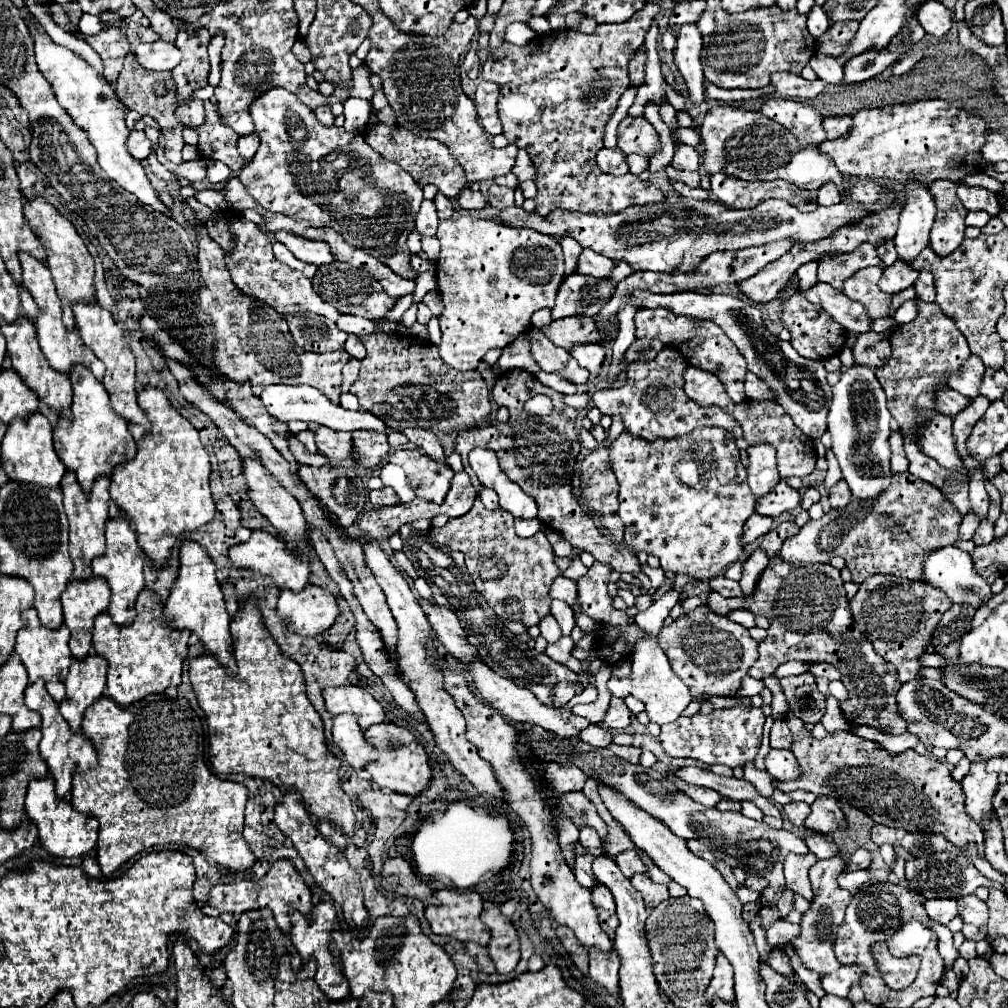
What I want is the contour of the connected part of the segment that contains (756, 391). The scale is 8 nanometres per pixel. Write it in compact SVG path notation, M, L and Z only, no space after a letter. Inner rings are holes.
M748 372L746 374L746 396L750 400L774 400L774 394L770 392L770 388L766 386L766 382L762 382L756 374Z

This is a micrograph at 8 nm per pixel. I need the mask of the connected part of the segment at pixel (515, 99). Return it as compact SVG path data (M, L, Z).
M646 3L640 12L622 24L604 24L598 28L598 34L582 34L578 30L550 30L546 34L534 36L528 44L516 46L504 42L500 48L494 48L488 60L482 66L482 78L500 86L498 98L498 116L504 128L504 136L510 144L524 148L534 166L536 166L536 212L540 216L550 214L554 208L572 210L572 212L622 212L634 204L662 202L664 194L650 182L640 180L630 172L620 176L606 176L598 170L594 154L604 148L604 126L614 114L616 104L624 90L630 86L628 78L628 60L636 48L644 44L644 36L660 12L656 3Z

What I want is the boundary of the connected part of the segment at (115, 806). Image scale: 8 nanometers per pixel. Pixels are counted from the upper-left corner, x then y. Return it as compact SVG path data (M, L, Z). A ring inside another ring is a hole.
M102 696L84 712L82 732L96 746L98 766L94 770L78 770L74 774L72 804L78 812L94 814L100 822L96 852L104 876L110 876L138 852L170 842L182 842L190 848L196 848L212 858L218 866L226 866L234 872L244 872L254 866L254 854L242 836L248 788L240 782L220 780L208 770L204 764L202 722L186 698L144 698L122 708L108 696Z

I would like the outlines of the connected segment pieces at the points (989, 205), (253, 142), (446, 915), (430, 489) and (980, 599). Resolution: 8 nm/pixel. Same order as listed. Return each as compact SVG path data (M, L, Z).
M958 184L958 198L970 212L984 210L990 216L998 216L1002 212L998 196L986 188L970 188L964 184Z
M256 132L246 134L246 136L240 136L240 140L238 140L238 150L240 150L240 154L242 154L242 158L244 158L246 162L256 154L258 144L260 144L260 138L258 138Z
M438 890L436 898L438 904L428 904L424 912L434 934L452 936L460 942L478 942L482 946L488 944L490 932L480 920L482 898L478 892Z
M418 450L392 452L390 462L404 468L416 496L434 500L436 504L444 502L450 490L450 482L454 478L454 470L448 464L434 462L430 456Z
M956 546L932 552L924 562L924 578L928 584L946 592L952 602L982 606L990 596L990 586L974 572L970 554Z

